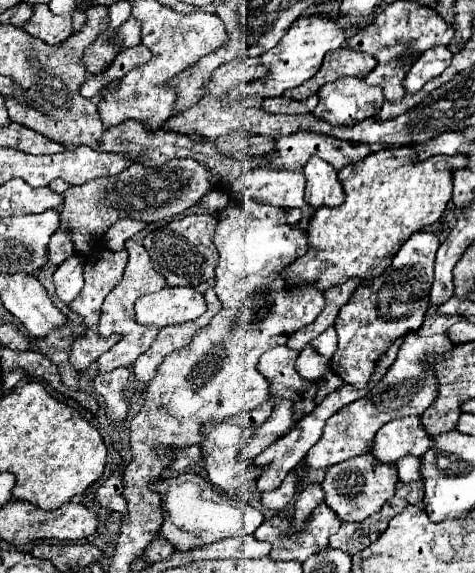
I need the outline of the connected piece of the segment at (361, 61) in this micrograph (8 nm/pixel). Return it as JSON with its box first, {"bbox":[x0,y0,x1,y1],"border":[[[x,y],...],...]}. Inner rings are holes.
{"bbox":[284,48,376,100],"border":[[[338,48],[324,56],[320,70],[310,80],[306,80],[304,84],[300,84],[296,88],[286,90],[284,96],[294,98],[294,100],[304,100],[306,96],[316,94],[318,88],[330,80],[344,78],[344,76],[364,78],[374,66],[376,66],[376,60],[370,54],[362,54],[352,48]]]}

